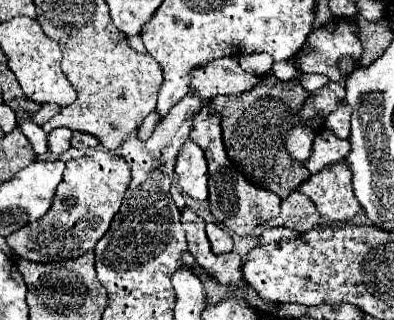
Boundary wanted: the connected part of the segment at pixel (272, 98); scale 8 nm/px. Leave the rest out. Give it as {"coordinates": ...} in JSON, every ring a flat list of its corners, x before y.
{"coordinates":[[273,71,259,75,257,83,243,95,225,95,213,99,213,109,221,113,223,143,233,165,253,183,277,193,285,199,311,173,305,165,293,161,285,151,285,137,297,125,299,113,311,93,303,89,299,79,279,81]]}

